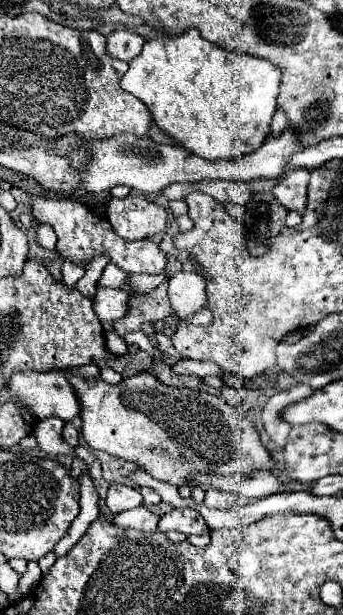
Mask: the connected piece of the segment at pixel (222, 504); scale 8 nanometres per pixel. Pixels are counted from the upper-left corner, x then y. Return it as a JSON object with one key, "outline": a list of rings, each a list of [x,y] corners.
{"outline":[[[209,489],[203,503],[205,503],[209,509],[233,509],[235,505],[239,505],[239,497],[233,495],[233,493]]]}

